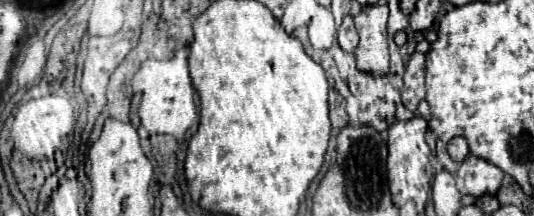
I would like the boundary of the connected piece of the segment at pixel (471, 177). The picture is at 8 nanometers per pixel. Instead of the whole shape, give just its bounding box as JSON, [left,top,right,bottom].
[456,155,504,197]

